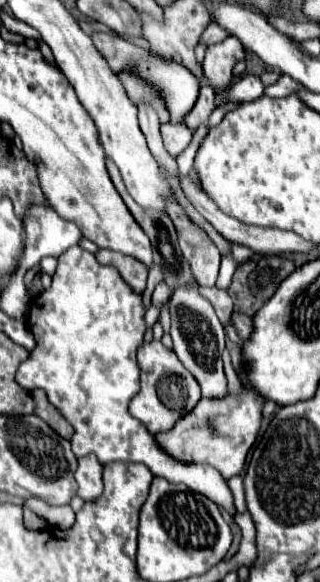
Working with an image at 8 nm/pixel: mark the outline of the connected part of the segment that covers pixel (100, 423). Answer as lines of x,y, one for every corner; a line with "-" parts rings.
80,246
68,248
58,258
58,268
52,276
52,286
32,298
28,310
28,328
34,334
36,348
30,352
30,358
24,360
16,372
16,382
26,390
42,388
48,394
48,400
64,414
64,418
74,426
72,436
72,452
80,458
94,452
100,464
108,462
140,462
146,464
154,476
170,478
170,482
184,482
192,490
208,496
218,506
224,506
230,514
234,514
232,492
226,480
212,466
204,464
184,464
166,456
154,436
144,428
142,422
128,414
128,402
138,392
138,366
136,366
136,350
142,344
142,336
146,332
144,326
144,306
142,298
132,292
132,288
112,270
112,266
102,266
94,254
82,250

